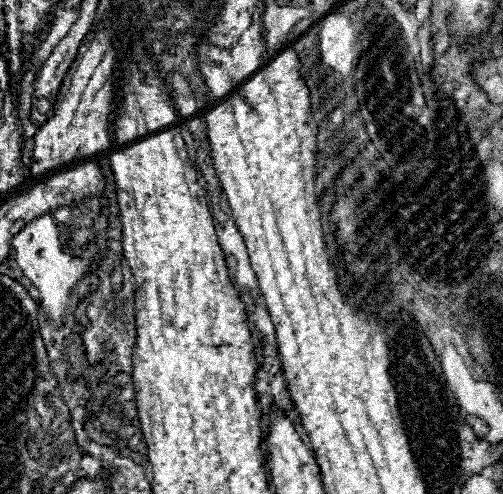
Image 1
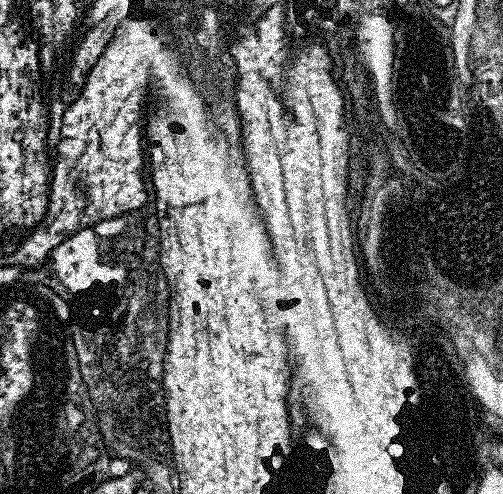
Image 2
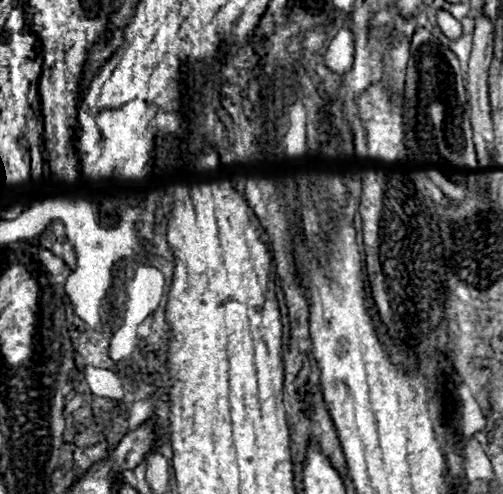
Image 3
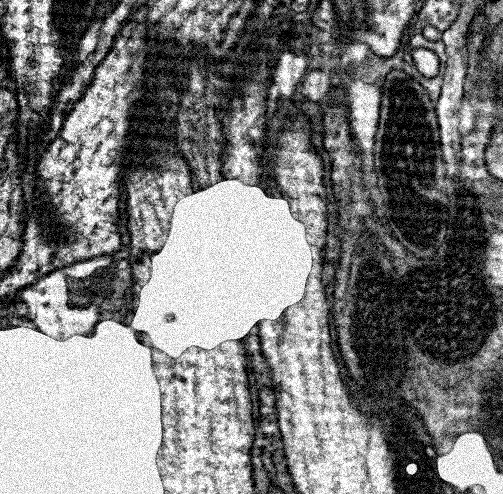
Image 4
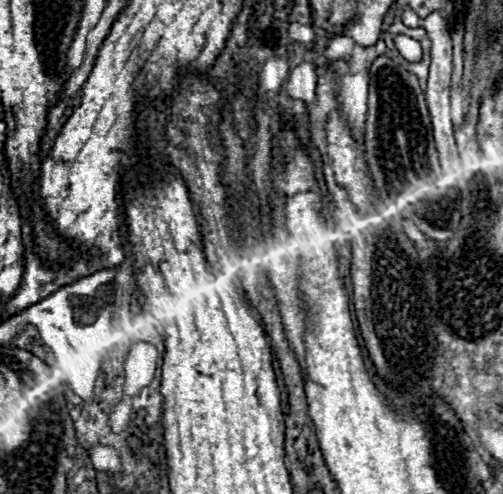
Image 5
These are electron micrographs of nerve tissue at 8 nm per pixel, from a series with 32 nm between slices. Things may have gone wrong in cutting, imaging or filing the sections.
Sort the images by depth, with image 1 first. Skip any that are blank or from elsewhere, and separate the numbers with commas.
1, 2, 4, 5, 3

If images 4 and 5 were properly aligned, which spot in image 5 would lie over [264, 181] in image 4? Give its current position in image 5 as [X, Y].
[259, 181]

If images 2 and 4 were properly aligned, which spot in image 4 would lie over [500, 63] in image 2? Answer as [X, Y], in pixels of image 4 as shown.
[484, 136]

